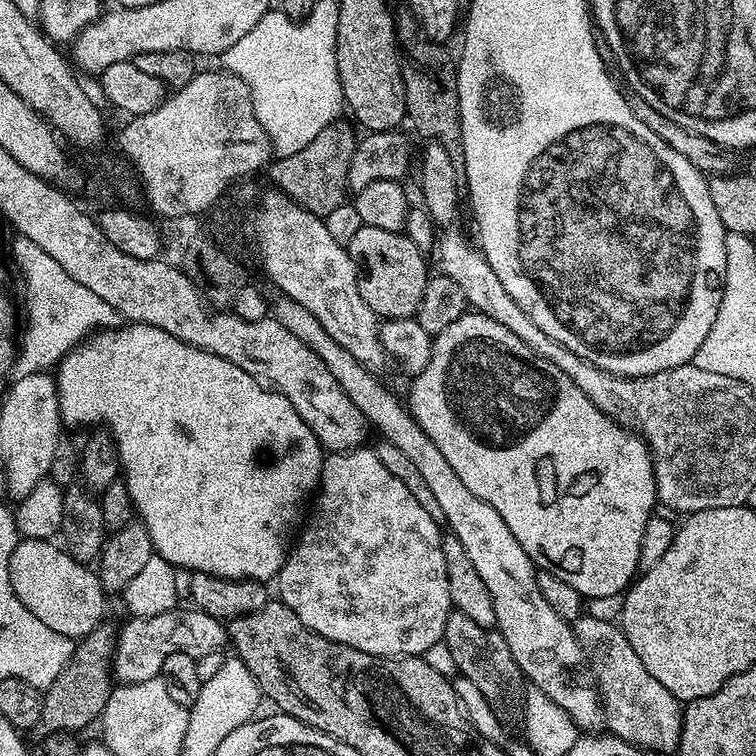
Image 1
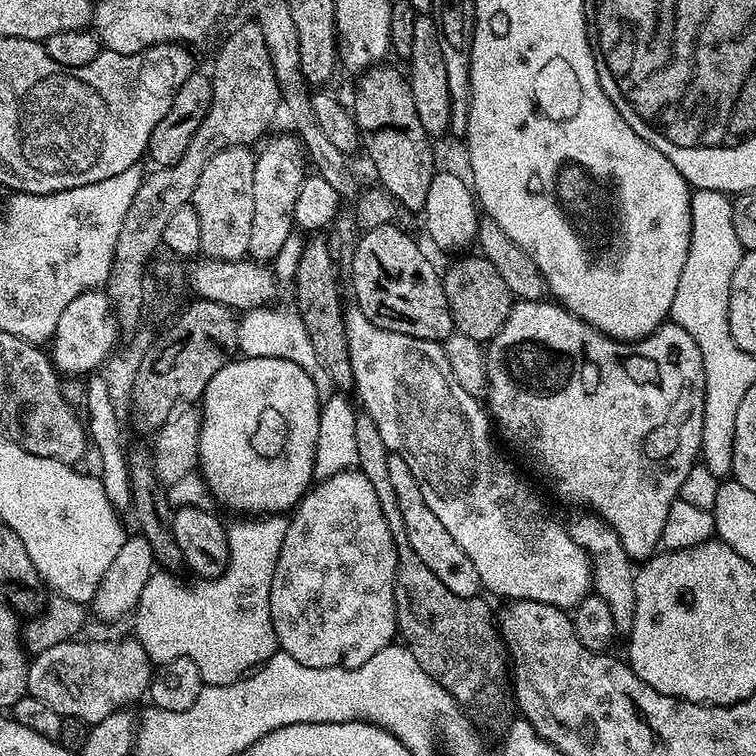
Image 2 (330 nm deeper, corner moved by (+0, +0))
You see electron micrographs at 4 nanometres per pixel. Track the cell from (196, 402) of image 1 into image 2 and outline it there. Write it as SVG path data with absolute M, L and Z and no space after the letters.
M234 358L206 386L202 397L202 419L200 421L200 458L198 461L198 472L203 477L209 490L211 499L225 504L232 512L242 512L248 518L267 517L273 514L288 514L295 509L296 505L303 500L304 495L310 491L315 477L315 444L318 442L319 414L322 403L322 393L315 389L314 382L309 374L302 370L297 363L287 361L286 358Z

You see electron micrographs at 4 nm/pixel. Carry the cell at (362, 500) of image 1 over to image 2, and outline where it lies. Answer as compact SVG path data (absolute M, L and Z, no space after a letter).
M351 470L334 474L332 477L321 479L296 505L288 520L288 529L282 541L280 557L274 567L273 582L270 586L270 598L266 601L266 616L274 626L274 634L279 651L290 654L302 666L315 668L357 668L362 662L374 658L378 650L393 643L397 639L396 626L396 567L398 554L394 546L394 538L390 534L390 526L386 526L386 518L382 515L382 506L378 506L378 498L374 494L374 486L358 470Z

